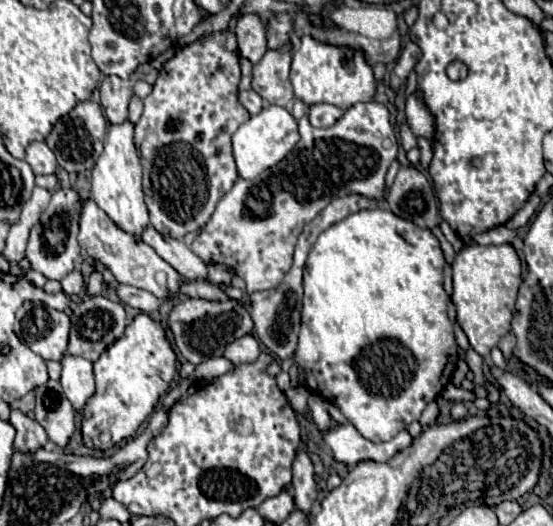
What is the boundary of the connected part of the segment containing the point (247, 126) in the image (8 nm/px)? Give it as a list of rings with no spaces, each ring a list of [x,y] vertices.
[[[277,105],[265,107],[261,113],[257,113],[247,123],[243,123],[233,135],[233,157],[237,161],[239,177],[255,179],[265,169],[277,165],[297,145],[297,141],[299,141],[299,133],[293,115]]]

